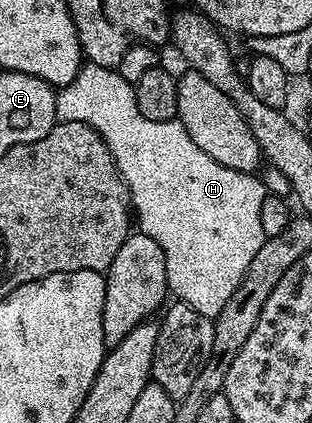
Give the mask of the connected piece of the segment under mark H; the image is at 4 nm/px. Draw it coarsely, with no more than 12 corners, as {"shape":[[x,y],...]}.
{"shape":[[81,65],[56,117],[102,136],[171,297],[215,320],[264,243],[255,173],[119,69]]}

